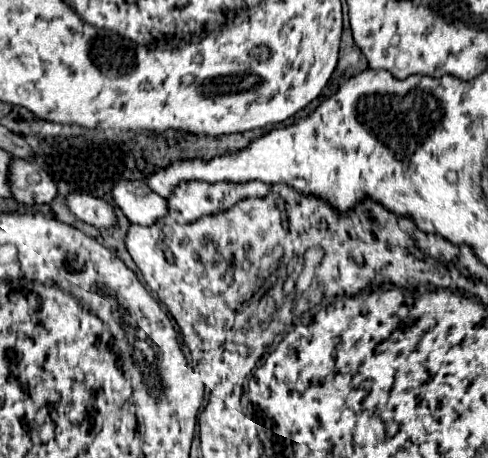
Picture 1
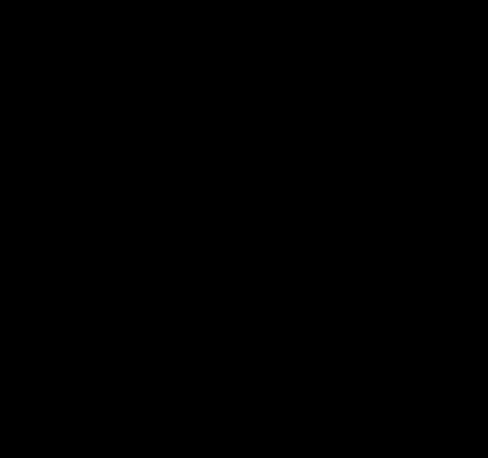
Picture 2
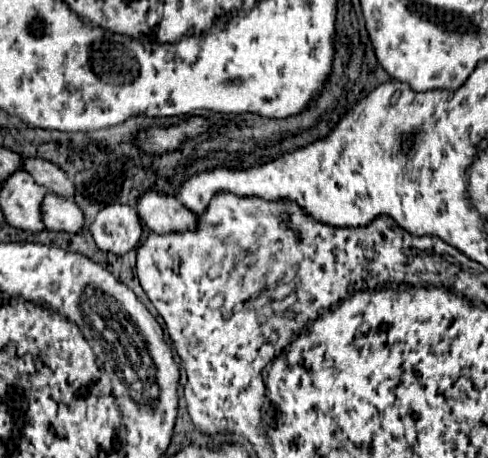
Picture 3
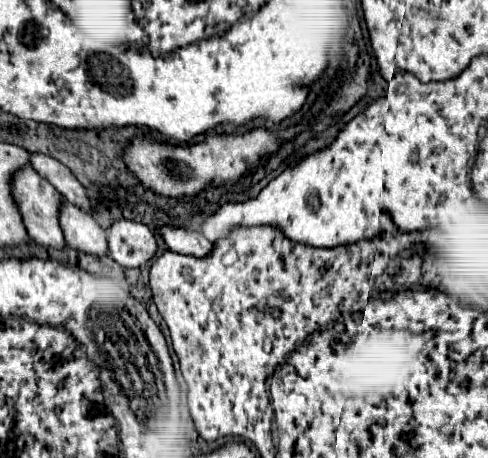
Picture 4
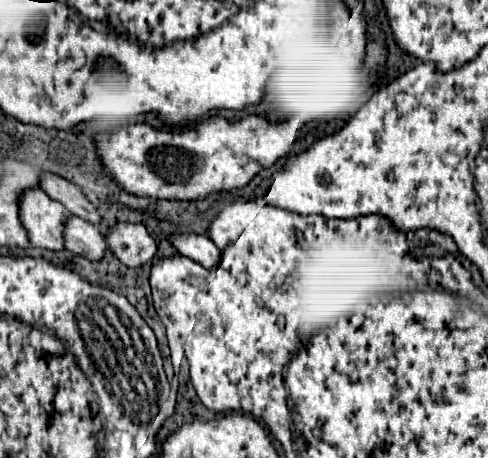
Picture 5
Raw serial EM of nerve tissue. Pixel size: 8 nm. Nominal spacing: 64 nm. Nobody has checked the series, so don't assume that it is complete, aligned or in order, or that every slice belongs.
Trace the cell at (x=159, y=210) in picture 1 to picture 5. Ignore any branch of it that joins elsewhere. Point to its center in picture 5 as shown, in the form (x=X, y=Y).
(x=199, y=248)

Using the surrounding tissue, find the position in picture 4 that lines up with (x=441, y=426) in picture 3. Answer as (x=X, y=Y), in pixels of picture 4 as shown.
(x=442, y=412)

